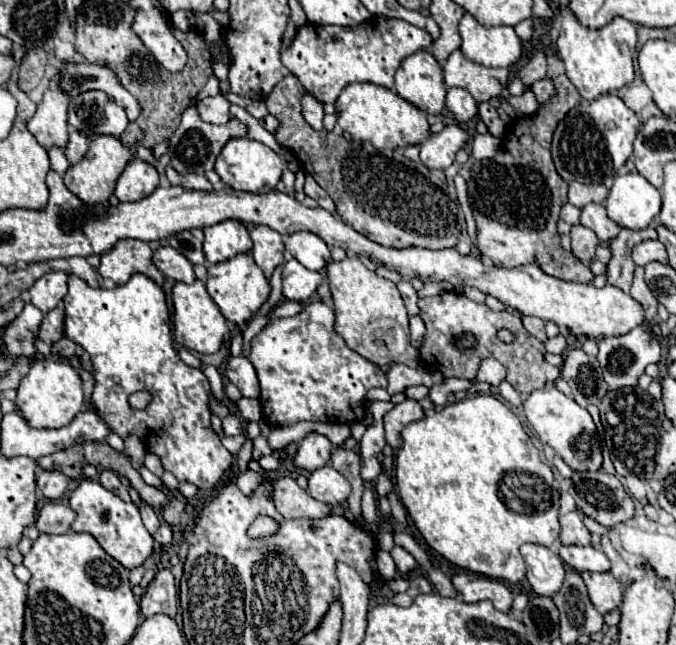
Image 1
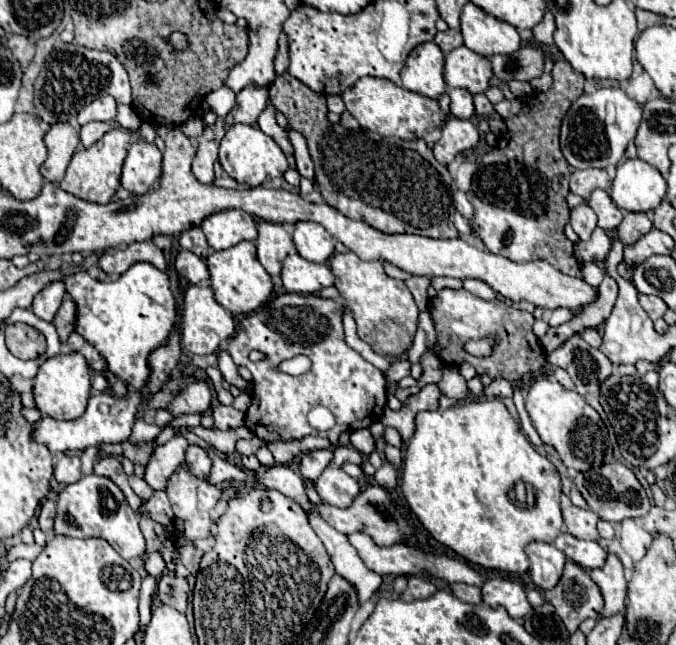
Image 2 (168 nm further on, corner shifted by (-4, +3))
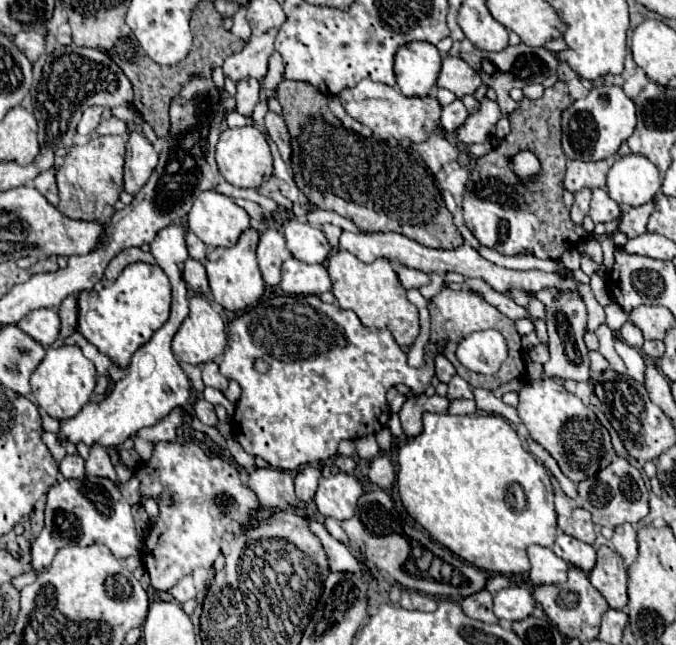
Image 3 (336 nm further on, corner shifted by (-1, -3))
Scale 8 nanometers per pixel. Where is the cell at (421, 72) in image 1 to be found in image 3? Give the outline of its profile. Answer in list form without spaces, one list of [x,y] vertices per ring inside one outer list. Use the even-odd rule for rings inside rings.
[[[425,41],[407,43],[397,49],[393,71],[403,95],[425,97],[437,83],[441,71],[439,51],[435,45]]]

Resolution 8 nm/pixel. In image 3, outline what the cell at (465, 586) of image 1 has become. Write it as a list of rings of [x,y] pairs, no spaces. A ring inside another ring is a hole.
[[[507,587],[495,593],[495,615],[505,621],[521,621],[535,609],[535,599],[525,587]]]

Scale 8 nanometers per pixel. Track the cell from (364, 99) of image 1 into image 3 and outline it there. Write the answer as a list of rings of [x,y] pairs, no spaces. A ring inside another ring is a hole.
[[[365,79],[357,83],[355,87],[341,91],[339,101],[353,119],[371,127],[373,133],[381,139],[395,137],[395,139],[409,139],[413,143],[421,143],[439,127],[441,105],[435,97],[429,97],[429,95],[427,97],[405,97],[395,87],[375,83],[371,79]]]

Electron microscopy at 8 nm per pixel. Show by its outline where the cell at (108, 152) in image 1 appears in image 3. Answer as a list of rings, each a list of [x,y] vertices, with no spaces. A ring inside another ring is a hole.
[[[99,135],[89,139],[85,145],[71,147],[71,153],[63,159],[63,165],[57,167],[57,189],[59,189],[59,211],[69,219],[81,221],[99,221],[107,223],[115,213],[115,201],[123,191],[123,159],[125,159],[125,137],[121,135]]]

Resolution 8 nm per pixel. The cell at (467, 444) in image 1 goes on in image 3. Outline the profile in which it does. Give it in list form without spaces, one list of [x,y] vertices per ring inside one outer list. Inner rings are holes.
[[[425,413],[423,427],[423,433],[409,439],[397,455],[397,489],[407,513],[429,531],[433,539],[477,569],[503,575],[527,573],[527,547],[551,547],[555,543],[557,521],[547,469],[533,459],[515,429],[499,415],[473,413],[461,417],[449,413]]]

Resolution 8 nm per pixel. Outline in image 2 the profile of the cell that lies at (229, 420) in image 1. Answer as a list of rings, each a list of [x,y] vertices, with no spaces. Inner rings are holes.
[[[218,401],[212,407],[212,419],[214,419],[214,427],[218,427],[220,431],[228,431],[228,429],[236,429],[244,425],[244,413],[234,409],[234,407],[226,407],[226,405],[218,405]]]

